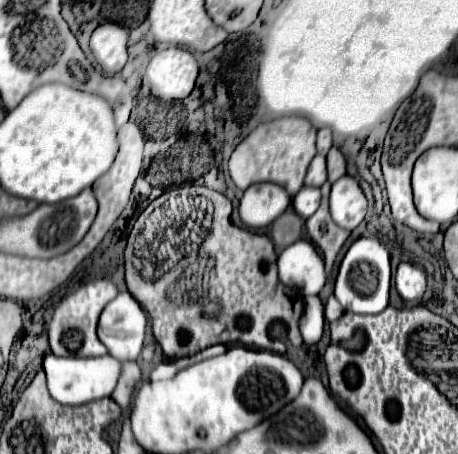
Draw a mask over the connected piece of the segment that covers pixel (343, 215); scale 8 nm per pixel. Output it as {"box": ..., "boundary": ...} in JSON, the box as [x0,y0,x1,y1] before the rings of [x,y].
{"box":[330,175,366,229],"boundary":[[[344,175],[330,191],[330,215],[342,229],[356,229],[366,215],[366,197],[354,177]]]}

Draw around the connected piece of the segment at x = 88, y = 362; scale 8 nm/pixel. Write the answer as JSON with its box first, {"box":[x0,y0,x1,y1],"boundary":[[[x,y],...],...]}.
{"box":[44,353,120,405],"boundary":[[[48,353],[44,357],[44,371],[48,377],[48,391],[58,403],[84,405],[84,403],[112,395],[120,375],[120,361],[114,359],[112,355],[80,359],[80,357],[58,357]]]}

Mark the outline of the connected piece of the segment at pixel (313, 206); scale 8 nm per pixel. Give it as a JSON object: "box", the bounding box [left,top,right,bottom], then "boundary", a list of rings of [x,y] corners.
{"box":[292,187,320,219],"boundary":[[[302,187],[302,189],[294,195],[292,205],[294,205],[294,211],[296,211],[300,217],[308,219],[310,215],[314,215],[314,211],[316,211],[318,205],[320,205],[320,189],[316,189],[316,187]]]}

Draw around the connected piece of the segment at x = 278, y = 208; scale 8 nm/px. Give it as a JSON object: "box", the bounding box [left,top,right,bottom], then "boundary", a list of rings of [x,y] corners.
{"box":[240,183,290,229],"boundary":[[[276,183],[250,185],[240,199],[240,219],[252,229],[260,229],[280,217],[288,205],[290,195],[284,187]]]}

